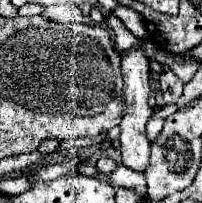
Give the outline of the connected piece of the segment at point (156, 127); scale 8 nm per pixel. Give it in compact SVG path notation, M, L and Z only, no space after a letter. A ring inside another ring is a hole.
M151 117L147 121L147 139L153 143L157 139L157 135L161 133L161 129L163 129L163 119L161 117Z

